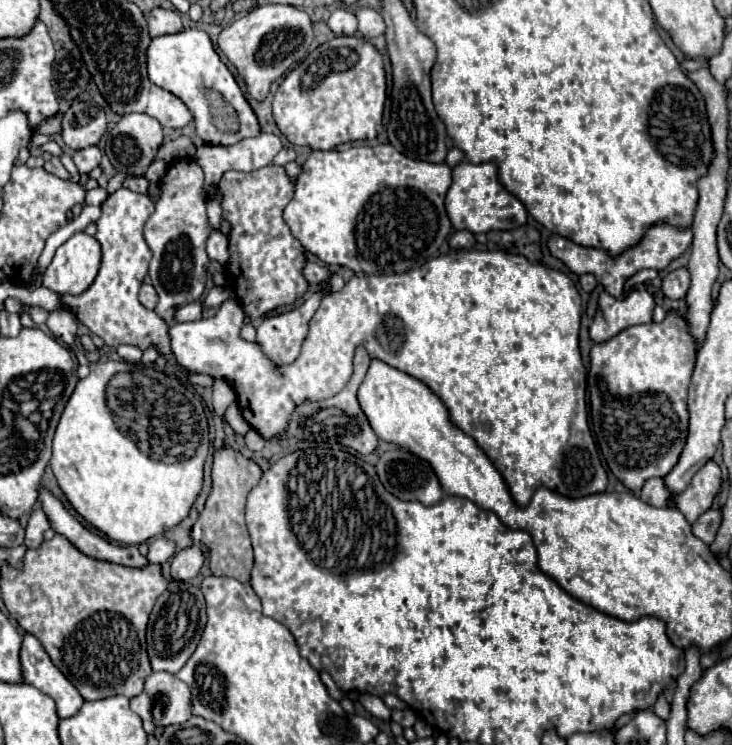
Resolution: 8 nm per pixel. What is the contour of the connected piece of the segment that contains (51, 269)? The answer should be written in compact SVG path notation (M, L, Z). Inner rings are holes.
M79 231L57 251L43 275L43 285L59 295L81 295L97 277L101 265L101 245L95 237Z

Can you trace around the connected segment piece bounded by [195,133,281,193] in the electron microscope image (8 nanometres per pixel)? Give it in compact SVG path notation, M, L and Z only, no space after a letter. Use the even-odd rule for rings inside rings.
M259 133L235 145L201 145L197 147L197 163L205 173L205 193L211 193L225 171L257 171L273 161L281 151L281 141L273 133Z

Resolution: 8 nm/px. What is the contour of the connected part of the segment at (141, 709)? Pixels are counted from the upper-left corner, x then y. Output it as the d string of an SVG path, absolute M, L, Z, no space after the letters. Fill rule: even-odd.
M151 673L145 679L145 689L131 699L131 709L157 727L179 725L191 719L191 691L177 675Z

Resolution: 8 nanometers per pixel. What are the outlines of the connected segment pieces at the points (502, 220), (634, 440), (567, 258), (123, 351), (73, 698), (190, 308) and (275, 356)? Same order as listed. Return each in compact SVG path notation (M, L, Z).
M461 161L453 167L453 183L445 197L445 209L449 219L453 217L453 229L473 231L473 233L487 233L493 229L513 229L521 227L527 221L527 211L523 203L505 191L497 179L497 165L495 163L479 163L473 165L469 161Z
M667 313L663 323L633 325L613 339L593 345L587 377L591 423L607 467L627 489L639 491L647 479L665 477L675 467L687 439L687 387L691 381L693 365L695 343L687 333L685 319L677 317L675 313Z
M657 223L653 227L647 229L647 233L641 237L641 241L629 249L625 249L621 255L611 257L607 251L603 249L593 249L593 247L583 247L573 243L571 239L565 239L561 235L551 237L549 241L549 251L561 259L575 275L585 275L585 273L593 273L597 277L597 281L605 287L605 291L613 297L621 297L623 295L623 287L625 281L629 277L633 277L637 271L641 269L667 269L669 263L677 257L681 257L687 247L691 245L691 229L677 229L673 225L667 223Z
M121 345L121 347L117 348L117 353L125 361L131 361L131 363L139 363L143 355L143 351L133 345Z
M29 633L23 635L21 645L21 675L25 683L55 699L57 715L61 719L75 715L77 707L83 703L77 689L65 679L65 675L61 675L61 671L51 663L43 645Z
M201 301L187 303L187 305L179 307L179 311L175 313L175 321L197 321L201 317L203 317L203 305L201 305Z
M319 289L303 305L287 311L265 317L257 327L257 343L275 363L293 363L301 351L301 343L307 335L307 325L317 311L321 297L325 295Z

